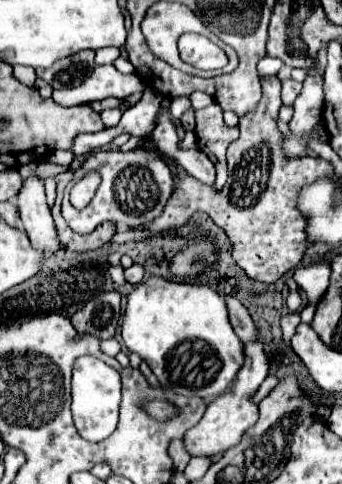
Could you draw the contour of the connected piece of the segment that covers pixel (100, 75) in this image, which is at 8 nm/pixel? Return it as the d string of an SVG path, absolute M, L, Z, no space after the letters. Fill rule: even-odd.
M113 64L95 66L93 74L81 84L73 88L55 90L55 102L65 107L87 104L91 100L103 98L125 98L135 92L143 92L145 86L137 74L125 76L117 72Z

